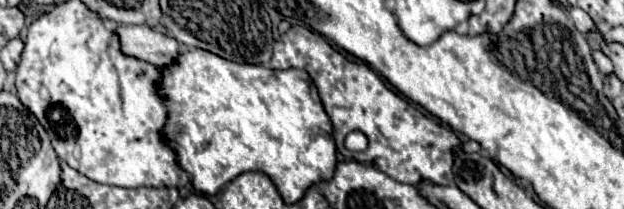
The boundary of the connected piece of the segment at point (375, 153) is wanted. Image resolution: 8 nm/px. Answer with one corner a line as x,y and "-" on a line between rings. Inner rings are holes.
295,25
283,33
273,45
273,57
269,63
271,69
305,69
313,79
321,103
335,127
335,145
345,159
359,163
371,163
379,171
387,173
399,183
415,185
421,179
429,179
437,185
453,183
453,151
461,147
461,141
445,123
425,117
425,113
391,91
383,79
365,63
357,63
335,51
319,33
313,33
307,27
-
351,131
361,131
369,139
367,151
355,153
345,149
345,135

